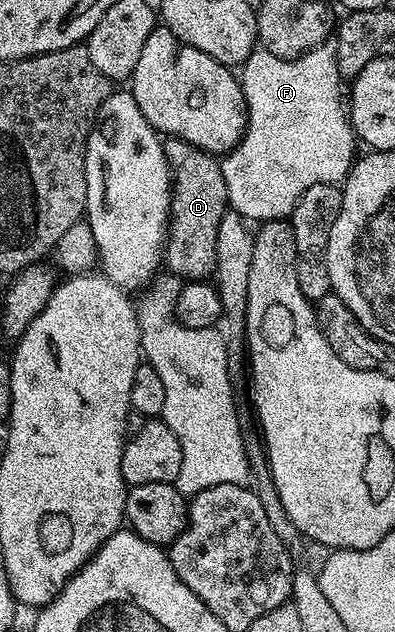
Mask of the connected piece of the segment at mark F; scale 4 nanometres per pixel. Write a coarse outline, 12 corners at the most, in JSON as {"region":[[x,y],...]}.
{"region":[[335,42],[241,66],[227,204],[290,218],[357,160]]}

